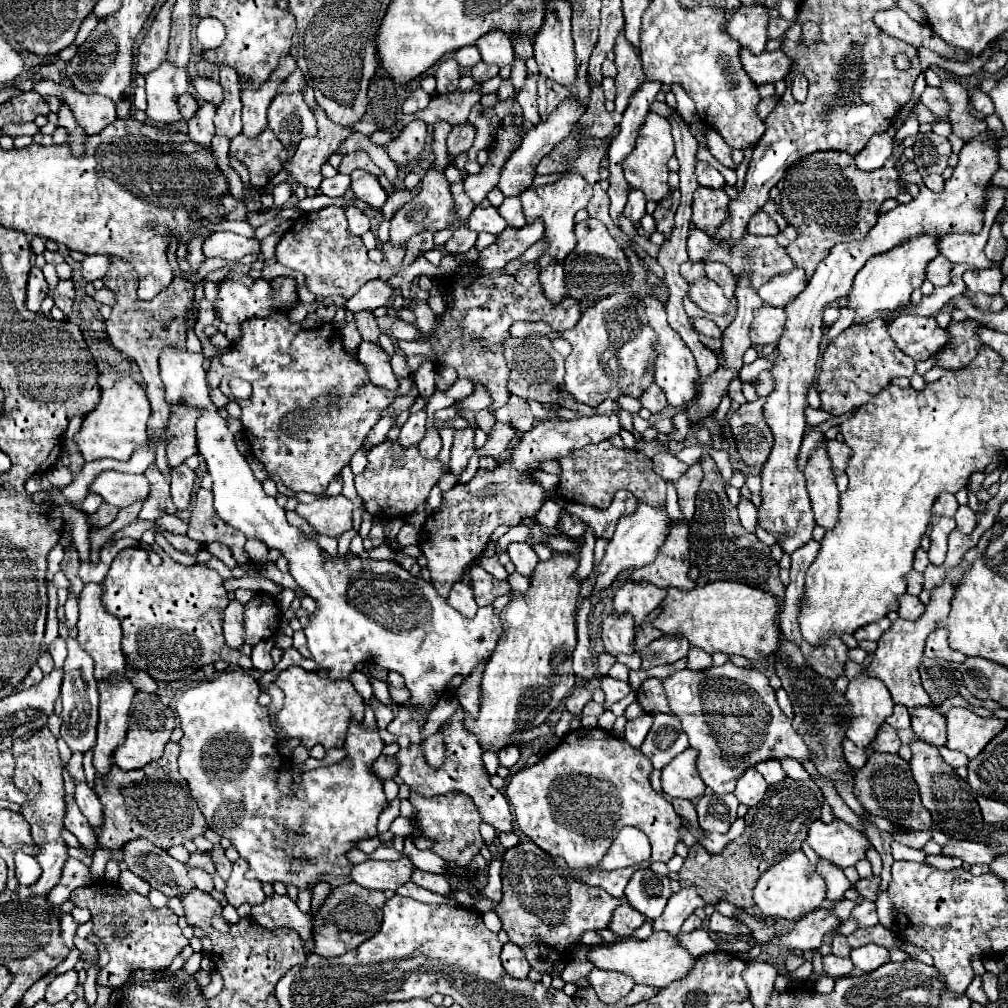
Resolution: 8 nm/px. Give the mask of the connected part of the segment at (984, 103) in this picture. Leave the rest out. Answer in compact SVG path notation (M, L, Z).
M974 90L974 92L972 92L970 102L972 102L972 106L974 106L978 112L982 112L984 116L990 116L990 114L994 112L994 104L992 104L990 96L984 94L984 92L980 92L980 90Z

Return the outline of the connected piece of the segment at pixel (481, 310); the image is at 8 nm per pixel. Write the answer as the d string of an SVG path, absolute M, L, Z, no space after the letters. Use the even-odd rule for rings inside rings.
M464 262L454 274L436 280L442 292L452 294L452 304L446 304L440 320L436 320L428 340L432 344L434 366L450 366L458 372L458 378L468 378L472 384L482 384L492 404L488 412L502 408L510 392L506 388L510 368L504 358L504 342L510 338L510 326L518 320L524 322L548 322L554 332L564 332L580 320L580 302L572 296L564 296L560 304L552 304L544 296L544 288L538 282L538 268L534 262L522 264L512 276L498 272L484 272L478 262ZM490 374L490 376L488 376Z

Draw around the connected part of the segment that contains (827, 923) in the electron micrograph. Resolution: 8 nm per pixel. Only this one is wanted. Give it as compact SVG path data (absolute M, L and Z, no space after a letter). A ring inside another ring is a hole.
M816 908L814 912L806 914L802 920L798 920L790 932L786 932L784 936L778 938L778 948L782 952L792 952L792 950L804 952L804 950L820 948L822 936L838 926L840 926L840 922L832 910Z

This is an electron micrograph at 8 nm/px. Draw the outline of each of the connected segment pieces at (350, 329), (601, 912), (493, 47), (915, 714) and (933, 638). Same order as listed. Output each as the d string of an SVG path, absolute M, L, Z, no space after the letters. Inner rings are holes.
M350 322L342 328L342 346L344 350L350 354L350 356L356 356L356 350L358 350L358 344L362 342L358 330L356 330L356 324Z
M520 842L518 846L506 850L506 854L504 854L504 858L502 858L502 892L504 892L504 896L502 896L502 900L498 902L498 908L496 908L496 914L498 914L500 920L502 920L502 928L508 932L510 942L514 942L516 946L520 946L520 948L526 952L526 958L528 958L530 966L536 968L540 974L552 974L554 962L566 958L566 952L568 952L568 944L570 944L570 942L580 940L582 932L586 932L586 930L606 928L608 922L610 922L610 918L612 918L612 912L614 912L620 904L626 904L626 898L614 898L614 896L610 896L608 892L604 892L602 888L590 888L590 886L586 886L586 884L576 882L576 880L568 874L568 866L566 866L566 862L564 862L562 858L552 858L552 856L548 856L548 854L546 854L544 850L540 850L534 842Z
M500 30L482 36L476 42L476 46L478 46L478 50L482 54L482 60L486 64L496 64L500 68L506 66L506 64L514 64L514 48L512 48L512 42Z
M920 706L912 710L912 730L920 740L932 746L946 744L946 720L934 706Z
M936 628L928 640L926 640L926 650L924 654L928 658L944 658L944 660L950 660L950 662L964 662L966 656L958 650L952 650L948 646L948 630L946 628Z

